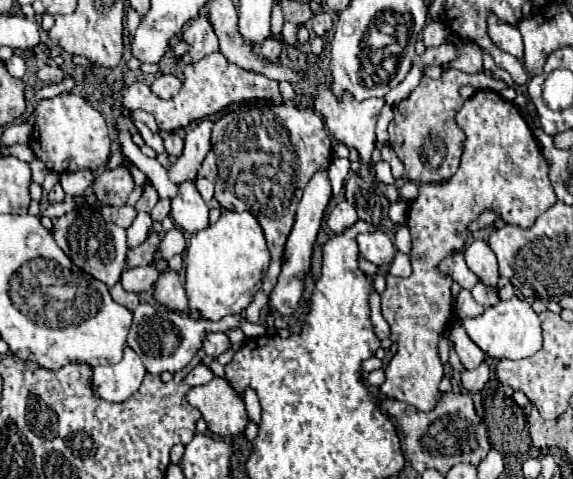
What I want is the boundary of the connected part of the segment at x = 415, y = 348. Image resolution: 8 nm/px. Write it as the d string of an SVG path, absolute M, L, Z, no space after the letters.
M479 90L469 100L465 100L463 108L455 114L455 122L465 132L459 170L441 184L419 186L419 196L409 202L409 210L407 210L407 226L413 236L413 248L409 254L413 274L409 278L397 278L387 274L387 288L381 294L383 318L389 322L391 340L397 344L397 354L391 358L385 370L387 380L381 386L381 392L393 400L407 402L423 412L433 410L441 396L439 382L443 378L443 364L437 356L437 342L441 332L445 332L447 324L453 320L453 296L451 296L453 280L449 274L443 274L439 270L439 264L447 256L465 248L465 230L473 220L479 218L483 210L501 208L501 218L505 218L505 222L517 224L521 228L529 228L539 214L543 214L557 202L557 196L547 176L547 162L539 150L539 142L535 142L525 118L521 116L515 104L505 102L493 90Z

